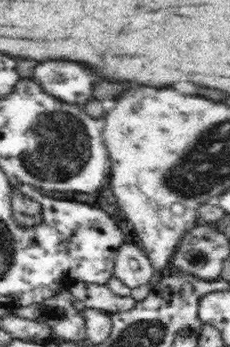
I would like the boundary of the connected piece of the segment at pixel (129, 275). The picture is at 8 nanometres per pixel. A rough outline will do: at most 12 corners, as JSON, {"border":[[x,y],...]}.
{"border":[[133,235],[114,255],[113,276],[130,289],[149,283],[152,261]]}

